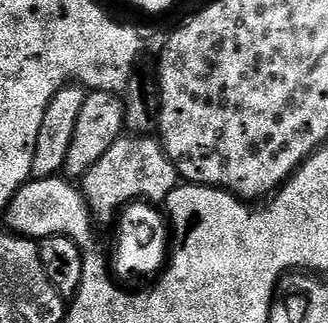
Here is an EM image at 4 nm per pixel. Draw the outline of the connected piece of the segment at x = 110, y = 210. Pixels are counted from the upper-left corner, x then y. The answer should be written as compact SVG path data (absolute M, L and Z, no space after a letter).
M121 136L119 141L86 171L82 178L84 202L97 222L117 216L125 206L143 199L149 203L164 203L176 190L178 174L174 163L164 154L164 147L155 136Z

